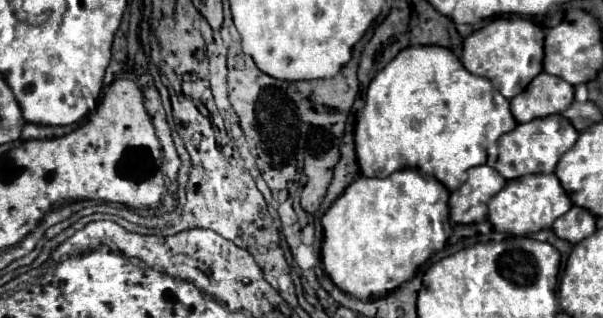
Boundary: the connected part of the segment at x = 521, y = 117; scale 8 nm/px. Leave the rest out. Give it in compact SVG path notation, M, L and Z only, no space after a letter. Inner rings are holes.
M541 73L525 93L511 99L511 111L517 123L527 123L537 117L563 113L573 103L573 87L563 79Z

